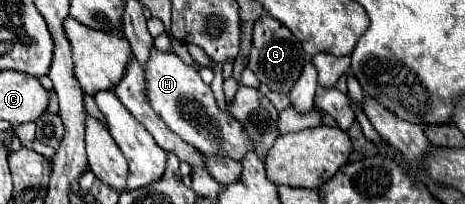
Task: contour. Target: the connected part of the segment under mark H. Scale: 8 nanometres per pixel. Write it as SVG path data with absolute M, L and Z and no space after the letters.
M151 47L145 63L145 89L149 105L165 121L165 125L183 141L197 147L203 155L227 155L235 161L241 161L245 153L253 149L253 141L245 127L217 107L211 87L203 83L197 71L185 65L175 53L165 53L157 47Z

